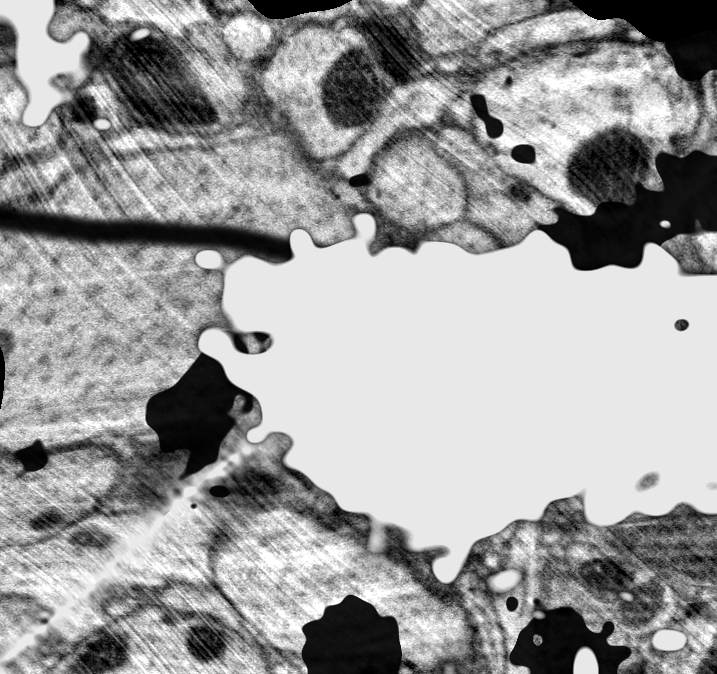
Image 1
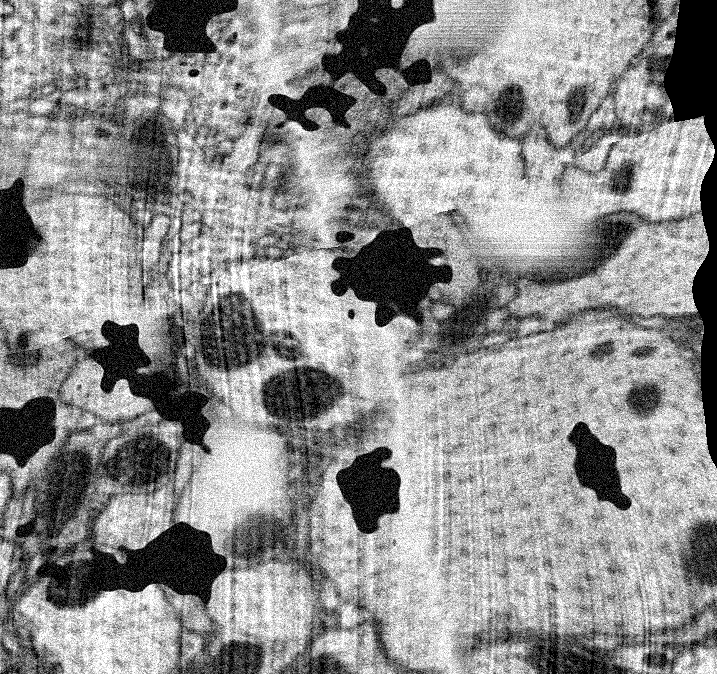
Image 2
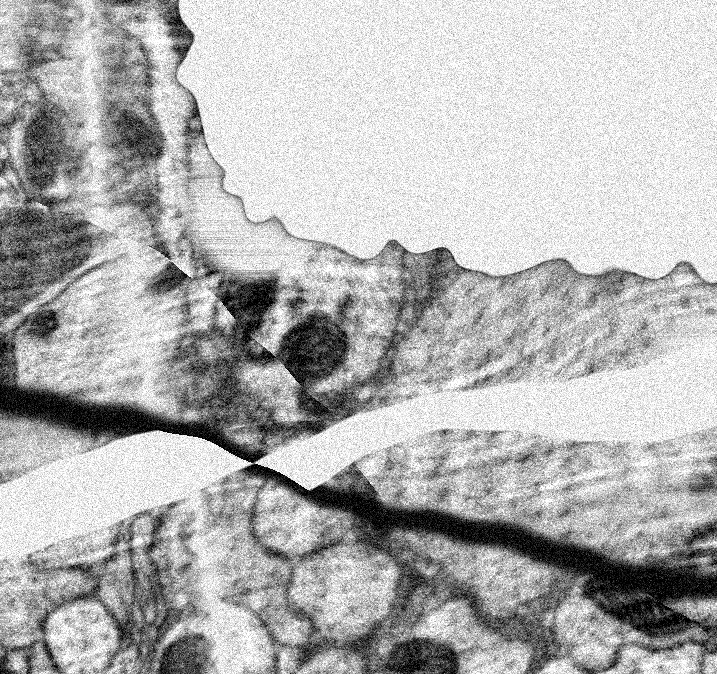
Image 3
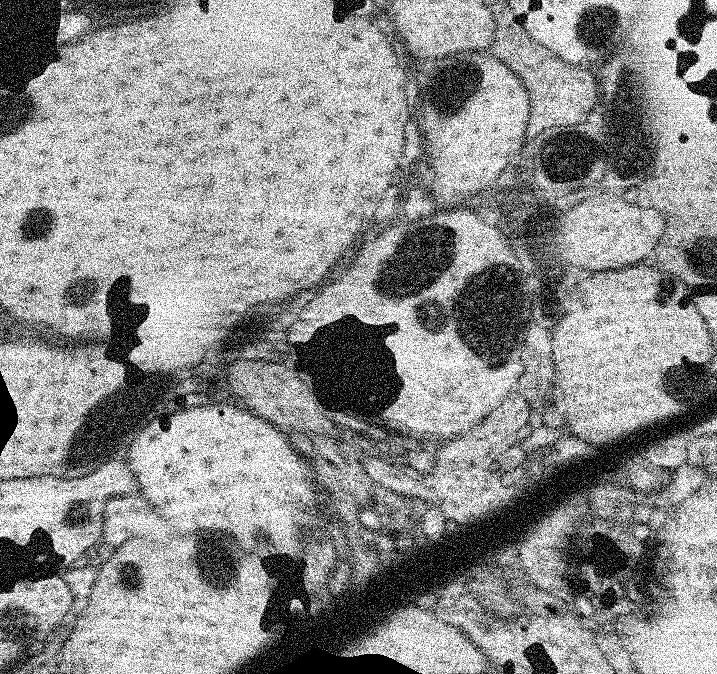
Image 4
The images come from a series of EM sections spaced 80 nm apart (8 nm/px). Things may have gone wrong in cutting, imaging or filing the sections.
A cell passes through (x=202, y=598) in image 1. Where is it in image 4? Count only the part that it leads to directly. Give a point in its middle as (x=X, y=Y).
(x=122, y=518)

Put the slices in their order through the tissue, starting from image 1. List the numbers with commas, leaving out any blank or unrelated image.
1, 3, 2, 4

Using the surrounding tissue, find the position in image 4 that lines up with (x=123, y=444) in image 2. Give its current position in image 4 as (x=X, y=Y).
(x=586, y=176)

